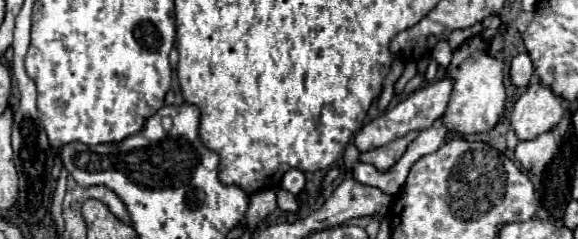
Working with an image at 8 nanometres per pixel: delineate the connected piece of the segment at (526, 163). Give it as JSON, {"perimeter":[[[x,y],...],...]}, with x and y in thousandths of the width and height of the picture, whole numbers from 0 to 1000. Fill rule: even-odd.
{"perimeter":[[[948,548],[920,590],[900,590],[889,649],[907,707],[927,732],[945,707],[945,690],[955,674],[962,632],[965,632],[965,607],[958,590],[955,548]]]}

